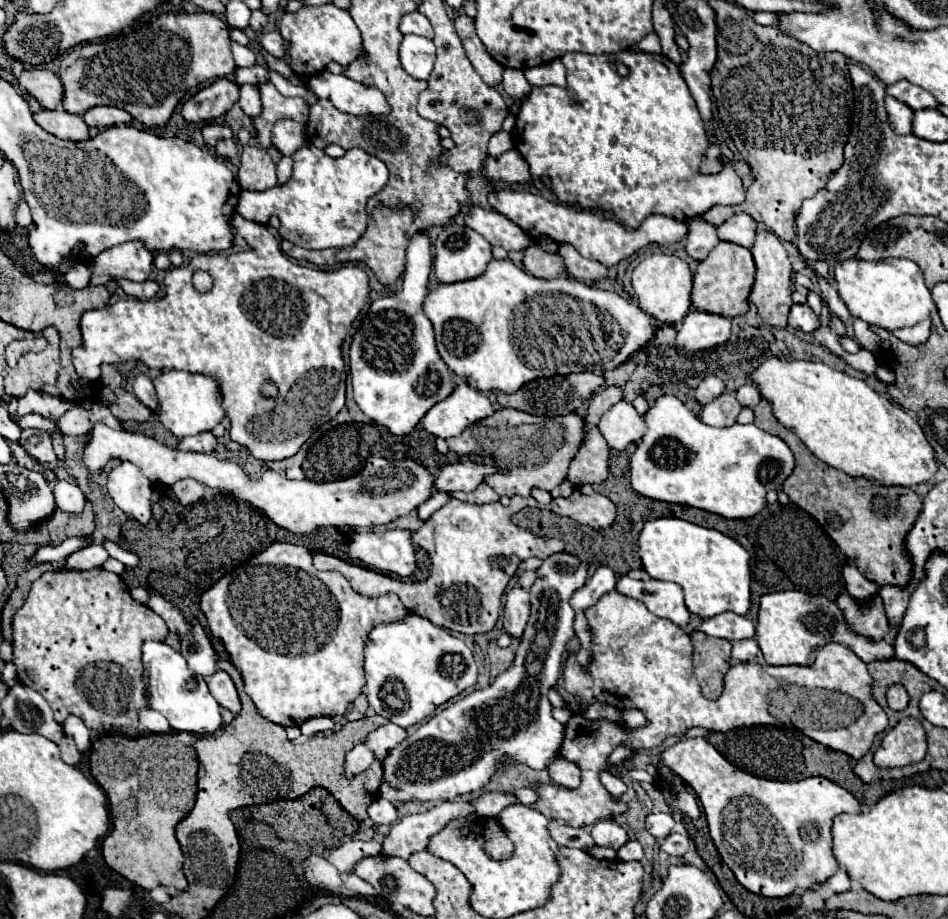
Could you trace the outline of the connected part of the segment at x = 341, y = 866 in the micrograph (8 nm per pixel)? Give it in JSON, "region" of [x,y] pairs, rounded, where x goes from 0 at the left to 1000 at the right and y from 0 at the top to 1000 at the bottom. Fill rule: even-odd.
{"region":[[[364,913],[358,922],[347,924],[341,928],[341,933],[358,948],[358,950],[370,950],[374,939],[389,930],[400,930],[404,924],[398,915],[377,915],[377,913]]]}

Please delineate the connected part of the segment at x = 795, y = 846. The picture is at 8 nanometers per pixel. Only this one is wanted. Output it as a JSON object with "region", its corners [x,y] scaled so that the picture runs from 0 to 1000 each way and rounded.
{"region":[[[718,804],[697,819],[699,830],[720,845],[735,863],[746,887],[750,913],[775,950],[777,959],[805,976],[828,976],[839,970],[851,970],[855,963],[877,954],[885,941],[877,933],[877,893],[885,885],[906,885],[904,869],[883,852],[870,845],[851,845],[845,850],[818,850],[796,845],[771,832],[746,804]]]}

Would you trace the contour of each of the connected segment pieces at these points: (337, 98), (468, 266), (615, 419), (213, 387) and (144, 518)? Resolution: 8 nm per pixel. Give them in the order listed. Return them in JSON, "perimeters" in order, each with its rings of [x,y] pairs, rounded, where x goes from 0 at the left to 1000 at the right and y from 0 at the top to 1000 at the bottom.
{"perimeters":[[[[347,77],[334,79],[334,82],[328,84],[326,97],[330,101],[334,101],[336,108],[347,108],[358,121],[362,121],[366,125],[383,127],[383,125],[406,125],[412,121],[411,114],[398,95],[381,90],[381,88],[374,88],[374,86],[368,86],[366,82],[351,82]]],[[[484,243],[469,245],[457,267],[459,267],[457,293],[459,293],[459,299],[465,308],[491,306],[491,304],[503,301],[505,297],[512,295],[514,286],[520,282],[518,264],[509,256],[505,256],[501,249],[497,249],[493,245],[484,245]]],[[[653,436],[649,439],[632,458],[632,469],[638,476],[640,484],[645,489],[659,489],[666,482],[672,482],[678,471],[680,471],[680,462],[678,462],[678,454],[670,447],[670,443],[661,436]]],[[[180,402],[180,404],[172,404],[164,412],[164,425],[168,432],[168,443],[164,449],[172,460],[172,465],[189,478],[197,473],[210,473],[214,469],[223,469],[237,454],[237,447],[233,445],[231,421],[223,410]]],[[[121,506],[113,519],[113,534],[136,563],[155,571],[159,565],[159,523],[145,506]]]]}

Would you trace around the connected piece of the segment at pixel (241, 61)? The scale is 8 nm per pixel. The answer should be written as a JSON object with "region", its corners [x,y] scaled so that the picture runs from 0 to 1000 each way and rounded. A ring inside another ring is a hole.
{"region":[[[244,45],[244,55],[246,55],[246,62],[250,66],[250,73],[265,73],[269,71],[269,60],[265,53],[252,49],[250,45]]]}

